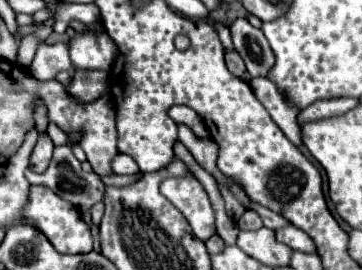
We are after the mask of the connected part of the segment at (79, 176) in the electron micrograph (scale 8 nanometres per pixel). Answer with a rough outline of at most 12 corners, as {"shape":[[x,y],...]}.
{"shape":[[55,149],[31,185],[51,187],[79,209],[103,201],[105,185],[71,149]]}

